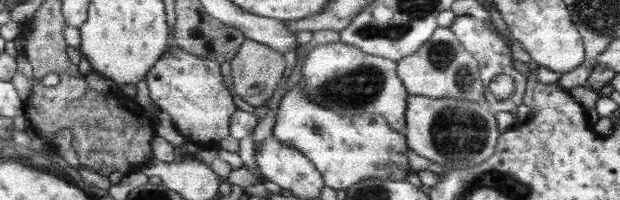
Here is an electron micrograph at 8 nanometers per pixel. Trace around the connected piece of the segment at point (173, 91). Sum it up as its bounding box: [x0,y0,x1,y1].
[145,45,237,148]

